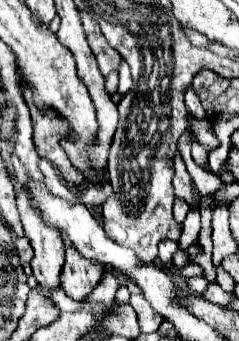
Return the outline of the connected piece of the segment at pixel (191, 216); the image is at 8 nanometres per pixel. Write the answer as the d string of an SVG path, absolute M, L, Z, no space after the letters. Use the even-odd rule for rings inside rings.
M194 183L192 184L193 198L196 203L195 208L190 208L187 214L187 218L183 220L183 234L179 238L179 249L186 249L191 242L197 240L197 234L199 234L199 228L201 228L200 220L200 195L198 190L195 190Z

